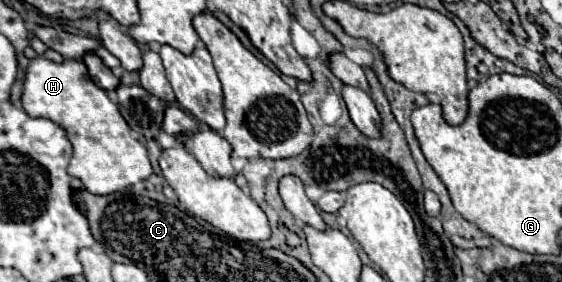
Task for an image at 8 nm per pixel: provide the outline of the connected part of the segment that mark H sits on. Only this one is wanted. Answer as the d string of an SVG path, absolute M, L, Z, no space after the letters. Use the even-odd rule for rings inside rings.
M44 56L30 62L24 80L22 108L32 118L48 118L66 130L74 146L68 174L78 178L92 194L106 196L138 182L146 182L152 166L146 148L130 136L130 128L108 94L88 78L88 68L80 60L54 64Z

